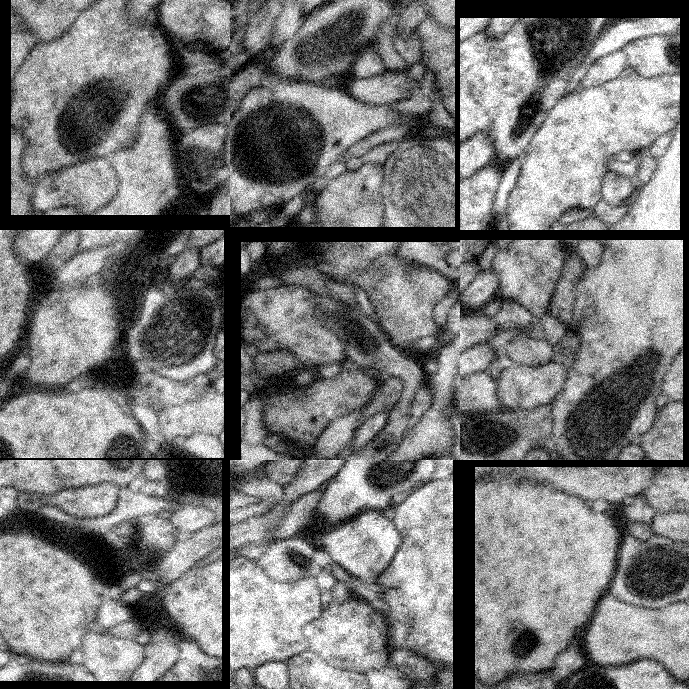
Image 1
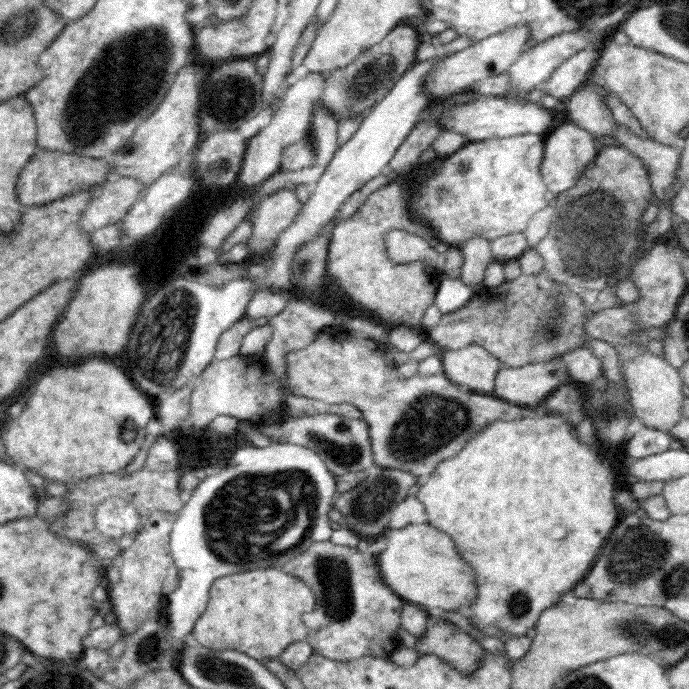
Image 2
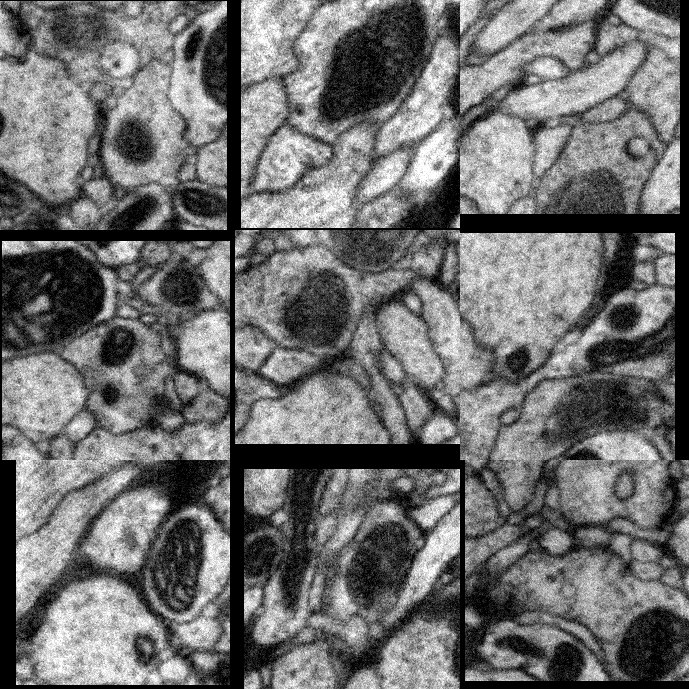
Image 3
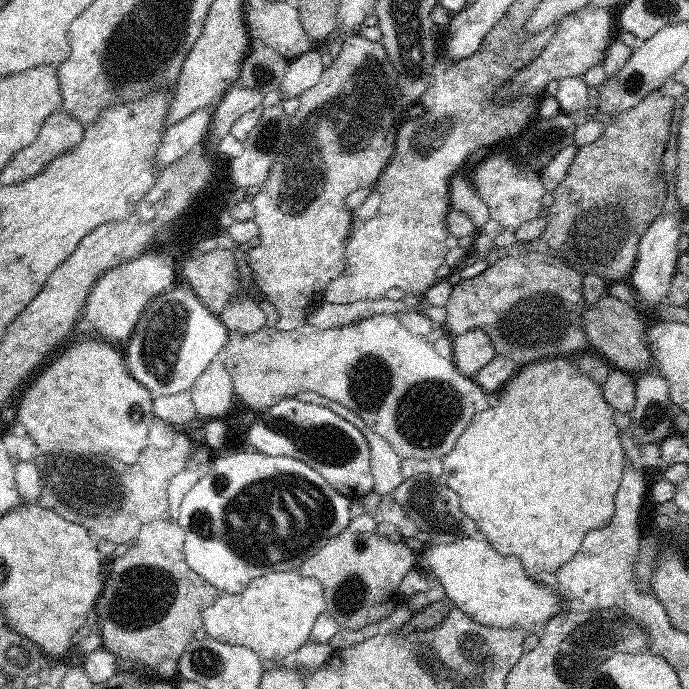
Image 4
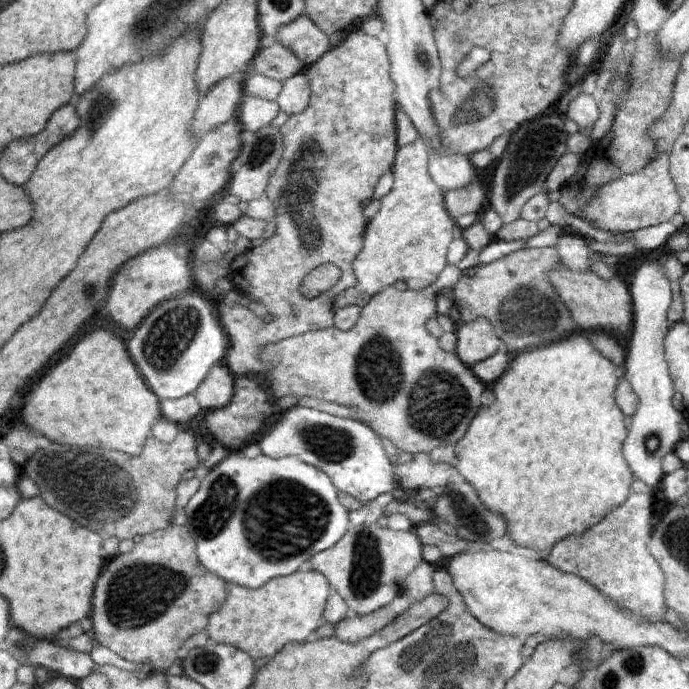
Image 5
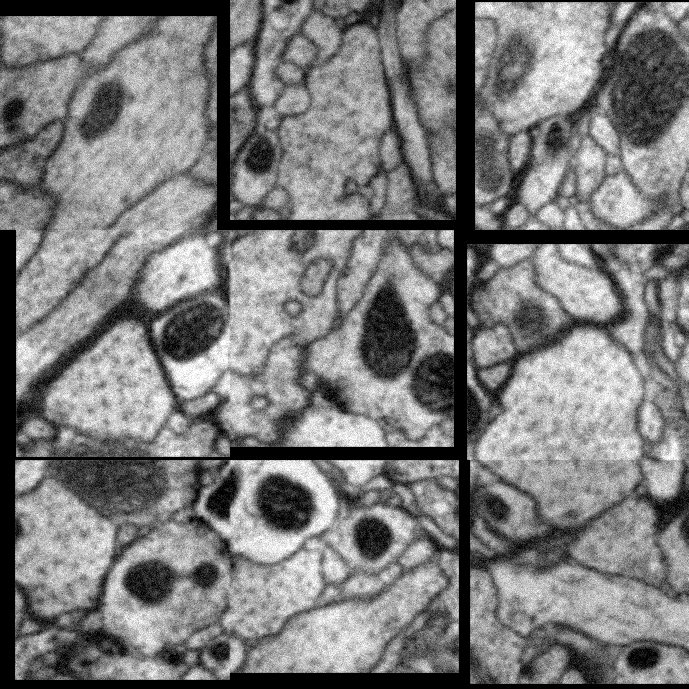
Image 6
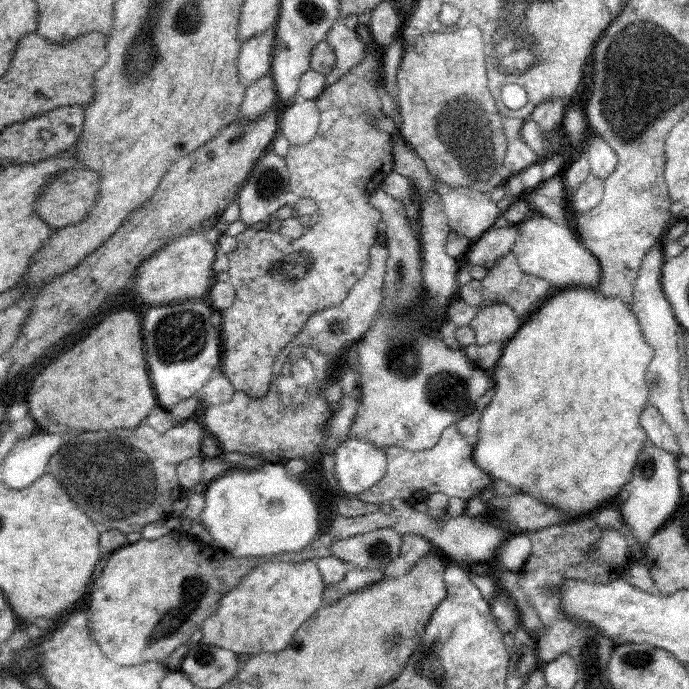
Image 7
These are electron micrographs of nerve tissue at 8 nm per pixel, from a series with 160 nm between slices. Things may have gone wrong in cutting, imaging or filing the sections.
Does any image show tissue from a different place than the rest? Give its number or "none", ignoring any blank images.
none

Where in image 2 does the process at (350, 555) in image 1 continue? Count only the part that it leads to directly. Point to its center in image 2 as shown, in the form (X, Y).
(420, 566)

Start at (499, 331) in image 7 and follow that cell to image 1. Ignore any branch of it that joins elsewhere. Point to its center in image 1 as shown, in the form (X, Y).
(476, 393)

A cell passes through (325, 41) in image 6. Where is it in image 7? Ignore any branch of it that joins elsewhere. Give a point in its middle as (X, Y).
(349, 50)

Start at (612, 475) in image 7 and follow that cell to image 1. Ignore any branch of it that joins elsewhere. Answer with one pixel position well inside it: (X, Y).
(515, 566)

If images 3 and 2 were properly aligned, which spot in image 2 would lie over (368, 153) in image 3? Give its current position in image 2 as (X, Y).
(127, 156)

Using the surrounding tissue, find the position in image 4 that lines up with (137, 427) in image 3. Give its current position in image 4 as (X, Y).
(365, 646)

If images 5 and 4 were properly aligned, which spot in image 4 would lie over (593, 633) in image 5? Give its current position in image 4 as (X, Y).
(593, 633)

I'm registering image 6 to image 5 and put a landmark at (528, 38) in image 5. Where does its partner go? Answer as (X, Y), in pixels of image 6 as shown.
(544, 40)

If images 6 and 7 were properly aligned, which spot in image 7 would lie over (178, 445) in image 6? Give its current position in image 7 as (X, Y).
(162, 448)

